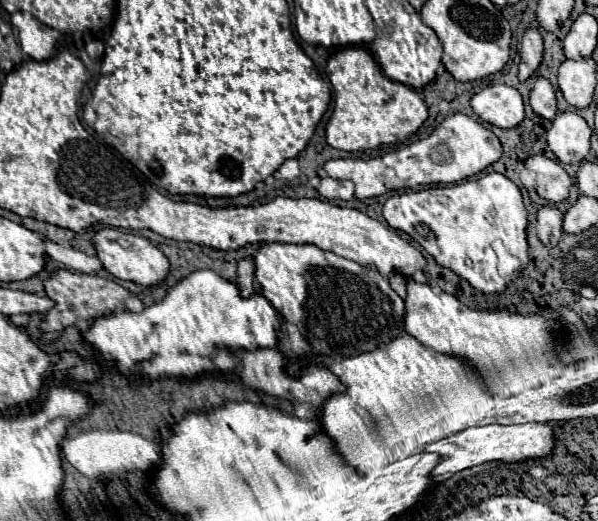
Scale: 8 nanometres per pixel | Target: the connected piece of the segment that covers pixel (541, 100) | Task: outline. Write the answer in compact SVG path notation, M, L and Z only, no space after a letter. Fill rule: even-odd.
M538 78L530 90L530 106L534 114L538 114L544 120L554 120L556 116L556 96L554 88L546 78Z

